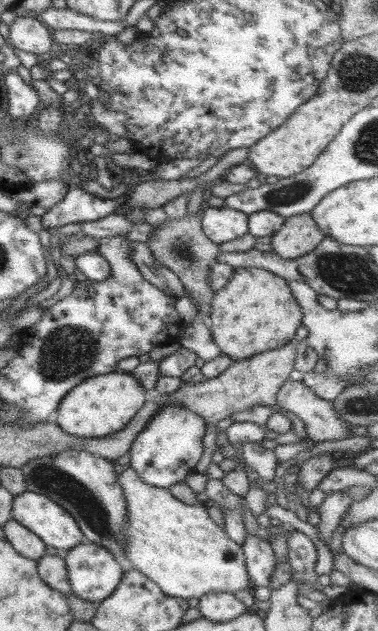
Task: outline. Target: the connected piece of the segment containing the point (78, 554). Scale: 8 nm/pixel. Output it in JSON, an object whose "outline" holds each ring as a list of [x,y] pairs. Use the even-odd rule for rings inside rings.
{"outline":[[[93,542],[77,544],[63,553],[63,559],[72,592],[90,603],[109,598],[123,577],[115,556]]]}

